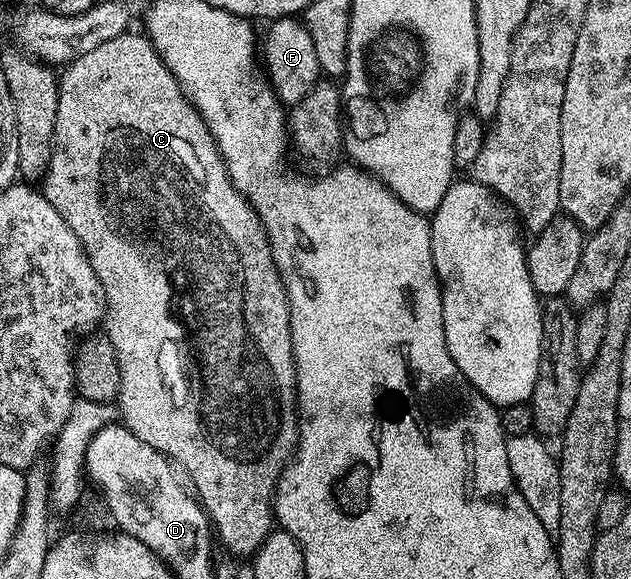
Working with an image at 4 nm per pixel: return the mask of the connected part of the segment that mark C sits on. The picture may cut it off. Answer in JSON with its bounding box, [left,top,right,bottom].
[43,30,299,558]

